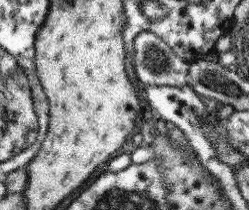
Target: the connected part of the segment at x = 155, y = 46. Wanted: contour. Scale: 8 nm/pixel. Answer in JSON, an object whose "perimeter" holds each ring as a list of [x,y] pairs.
{"perimeter":[[[139,32],[133,38],[135,78],[144,86],[177,87],[186,85],[190,63],[175,54],[169,45],[152,32]]]}

